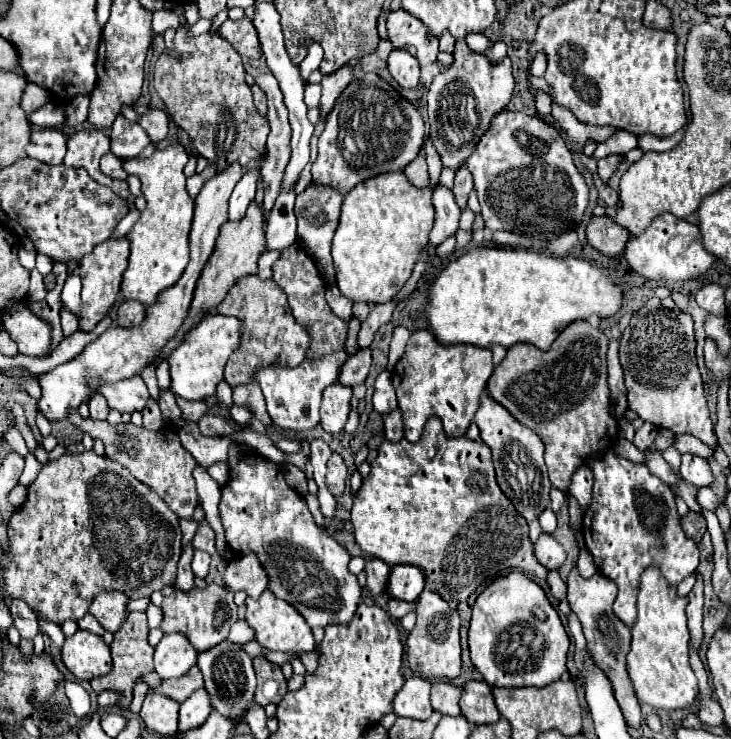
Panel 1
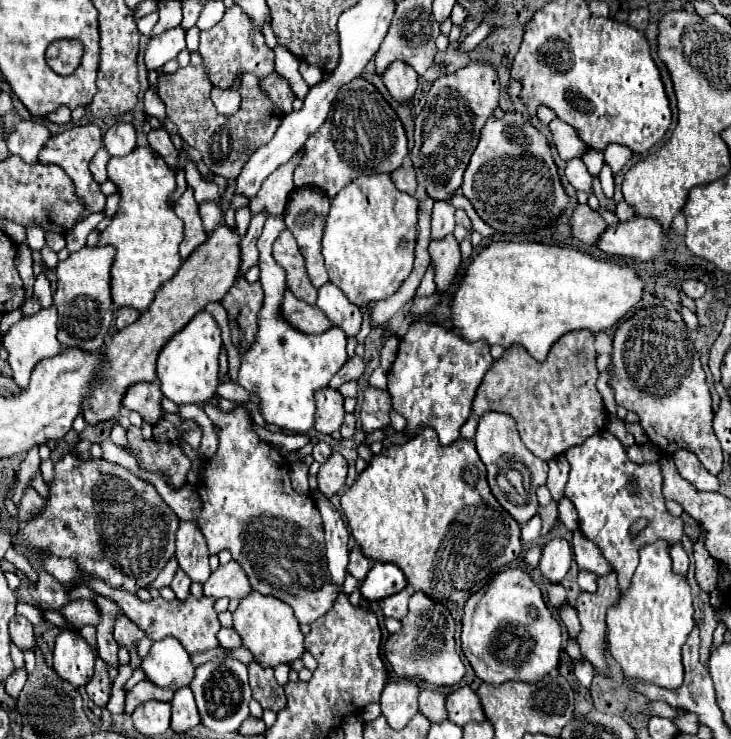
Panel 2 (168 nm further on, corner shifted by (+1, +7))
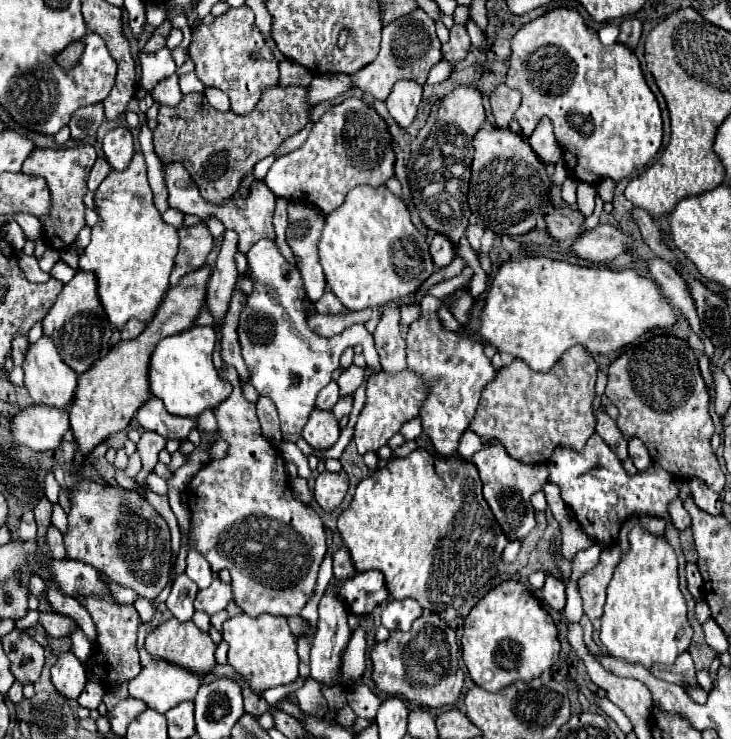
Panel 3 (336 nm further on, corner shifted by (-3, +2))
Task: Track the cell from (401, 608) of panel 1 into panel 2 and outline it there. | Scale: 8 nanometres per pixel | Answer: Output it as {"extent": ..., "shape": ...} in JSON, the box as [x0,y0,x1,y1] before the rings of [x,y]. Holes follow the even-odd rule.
{"extent":[380,586,414,620],"shape":[[[406,586],[402,592],[398,594],[392,594],[384,600],[380,600],[380,608],[382,608],[382,614],[386,618],[396,618],[396,620],[402,620],[406,614],[408,614],[408,600],[410,596],[414,594],[412,586]]]}

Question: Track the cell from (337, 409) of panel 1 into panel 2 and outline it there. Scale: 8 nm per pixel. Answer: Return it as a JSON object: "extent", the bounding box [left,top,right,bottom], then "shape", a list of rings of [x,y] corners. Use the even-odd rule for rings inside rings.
{"extent":[314,388,344,434],"shape":[[[322,388],[316,392],[316,414],[314,414],[314,430],[320,434],[332,434],[340,430],[344,422],[344,398],[338,390]]]}

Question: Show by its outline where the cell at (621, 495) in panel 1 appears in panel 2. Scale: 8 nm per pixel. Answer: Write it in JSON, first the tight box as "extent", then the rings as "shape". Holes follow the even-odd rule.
{"extent":[564,432,684,592],"shape":[[[598,432],[590,436],[584,444],[566,450],[564,456],[570,464],[570,478],[564,488],[564,496],[576,506],[582,534],[592,540],[600,548],[602,556],[612,564],[614,572],[618,574],[620,590],[624,592],[624,588],[630,584],[632,572],[636,570],[638,548],[642,544],[654,542],[658,538],[672,544],[684,534],[682,518],[670,516],[664,506],[662,464],[660,460],[644,464],[630,462],[624,446],[610,432]],[[638,518],[646,518],[650,524],[646,532],[630,538],[628,528]]]}

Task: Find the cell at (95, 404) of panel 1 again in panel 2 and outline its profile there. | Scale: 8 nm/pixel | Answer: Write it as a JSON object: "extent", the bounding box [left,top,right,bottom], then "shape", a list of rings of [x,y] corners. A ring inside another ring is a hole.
{"extent":[82,226,240,424],"shape":[[[218,226],[208,240],[192,252],[188,260],[182,262],[176,276],[162,284],[162,288],[156,290],[154,302],[148,306],[148,310],[136,320],[136,324],[120,330],[112,336],[110,344],[104,346],[104,356],[110,358],[110,366],[114,366],[92,390],[88,398],[82,400],[82,416],[86,424],[100,424],[106,420],[112,420],[118,416],[122,408],[122,398],[126,390],[132,384],[138,382],[154,382],[156,380],[156,358],[176,332],[180,332],[194,314],[202,312],[206,304],[220,302],[224,294],[230,290],[230,286],[238,278],[238,264],[240,264],[240,236],[236,230],[230,230],[228,226]]]}

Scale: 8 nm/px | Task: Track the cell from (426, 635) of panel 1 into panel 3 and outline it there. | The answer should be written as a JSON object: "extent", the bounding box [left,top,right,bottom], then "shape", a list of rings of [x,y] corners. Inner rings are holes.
{"extent":[372,611,464,707],"shape":[[[424,611],[410,631],[392,631],[388,641],[376,643],[372,651],[372,679],[388,695],[404,697],[422,707],[446,707],[458,701],[464,685],[464,673],[458,665],[458,641],[440,615]]]}

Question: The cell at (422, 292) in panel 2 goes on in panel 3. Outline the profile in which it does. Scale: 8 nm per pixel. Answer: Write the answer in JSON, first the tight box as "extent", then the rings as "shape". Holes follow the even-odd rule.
{"extent":[406,295,496,457],"shape":[[[424,295],[420,307],[422,317],[410,325],[406,337],[408,369],[412,369],[412,373],[416,373],[426,387],[426,399],[420,407],[422,427],[430,435],[434,449],[440,455],[450,457],[456,453],[460,437],[474,417],[484,385],[494,379],[496,371],[492,367],[492,361],[486,357],[482,343],[458,337],[456,333],[450,333],[440,325],[436,315],[440,299]]]}

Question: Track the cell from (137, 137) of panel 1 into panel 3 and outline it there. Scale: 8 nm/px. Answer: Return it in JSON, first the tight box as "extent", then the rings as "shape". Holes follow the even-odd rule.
{"extent":[104,127,134,171],"shape":[[[116,127],[104,137],[104,155],[112,169],[122,171],[128,167],[132,155],[134,155],[134,141],[132,133],[126,127]]]}

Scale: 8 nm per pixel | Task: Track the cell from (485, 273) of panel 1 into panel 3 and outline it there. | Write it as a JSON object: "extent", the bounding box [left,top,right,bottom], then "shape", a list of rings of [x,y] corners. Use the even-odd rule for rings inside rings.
{"extent":[480,257,676,373],"shape":[[[526,257],[522,261],[504,261],[500,267],[498,267],[498,273],[494,275],[494,279],[490,281],[490,287],[486,291],[486,297],[484,297],[484,307],[480,309],[480,335],[486,343],[490,343],[492,347],[496,347],[500,353],[508,353],[516,359],[522,359],[530,365],[530,369],[534,371],[540,371],[540,373],[546,373],[552,369],[552,365],[562,357],[562,353],[566,349],[570,349],[572,345],[584,345],[590,353],[610,353],[610,351],[616,351],[620,347],[626,347],[626,345],[632,345],[636,343],[646,331],[664,331],[664,327],[672,325],[676,319],[674,315],[674,309],[668,305],[666,299],[662,299],[660,291],[658,291],[658,285],[648,279],[648,277],[642,277],[638,275],[634,269],[620,269],[620,271],[614,271],[614,269],[608,269],[608,267],[590,267],[590,265],[572,265],[568,261],[556,261],[556,259],[550,259],[550,257]]]}

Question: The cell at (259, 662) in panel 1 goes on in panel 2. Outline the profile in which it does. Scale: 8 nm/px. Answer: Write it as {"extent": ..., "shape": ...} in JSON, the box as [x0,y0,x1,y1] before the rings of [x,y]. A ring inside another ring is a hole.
{"extent":[248,662,286,712],"shape":[[[250,662],[248,678],[250,678],[250,688],[252,688],[252,698],[258,700],[262,708],[268,708],[272,712],[280,712],[284,708],[286,704],[284,688],[278,686],[272,668],[260,668],[260,664]]]}

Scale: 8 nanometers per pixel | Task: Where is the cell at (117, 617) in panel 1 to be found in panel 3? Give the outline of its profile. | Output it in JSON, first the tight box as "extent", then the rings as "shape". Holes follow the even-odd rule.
{"extent":[40,613,76,637],"shape":[[[40,613],[40,625],[52,635],[52,637],[68,637],[72,631],[76,631],[76,621],[72,617],[62,617],[62,613]]]}

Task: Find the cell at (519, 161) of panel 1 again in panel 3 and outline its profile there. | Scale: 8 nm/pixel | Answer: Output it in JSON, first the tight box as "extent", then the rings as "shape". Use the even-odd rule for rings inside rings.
{"extent":[468,127,550,235],"shape":[[[484,127],[474,135],[474,161],[472,161],[472,177],[470,177],[470,191],[468,191],[468,205],[472,209],[472,221],[482,229],[490,229],[496,235],[524,235],[536,229],[538,221],[546,217],[546,207],[550,207],[550,177],[546,173],[544,161],[532,153],[528,139],[512,129],[500,127]]]}

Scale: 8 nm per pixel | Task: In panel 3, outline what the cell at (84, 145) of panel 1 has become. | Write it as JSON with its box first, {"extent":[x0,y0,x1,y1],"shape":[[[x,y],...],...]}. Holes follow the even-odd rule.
{"extent":[22,143,96,249],"shape":[[[88,143],[78,145],[78,147],[64,147],[64,149],[62,147],[60,149],[34,149],[30,153],[30,157],[24,161],[22,171],[44,177],[50,187],[52,211],[48,217],[42,219],[42,225],[44,225],[44,237],[52,243],[54,249],[58,249],[56,241],[60,241],[60,245],[72,245],[78,231],[82,227],[86,227],[84,195],[88,191],[86,179],[88,179],[88,173],[92,169],[94,161],[96,161],[96,149]]]}

